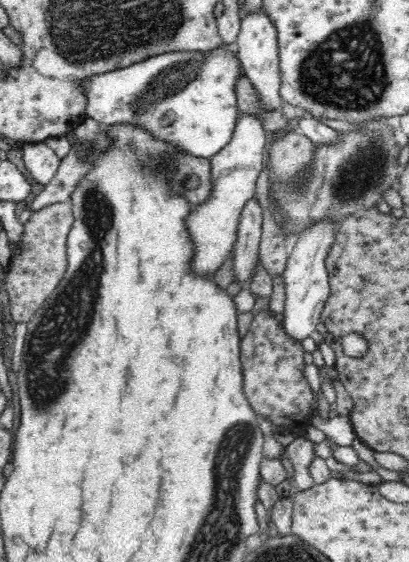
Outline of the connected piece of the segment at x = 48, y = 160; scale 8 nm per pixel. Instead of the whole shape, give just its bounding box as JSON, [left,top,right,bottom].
[21,143,60,185]

